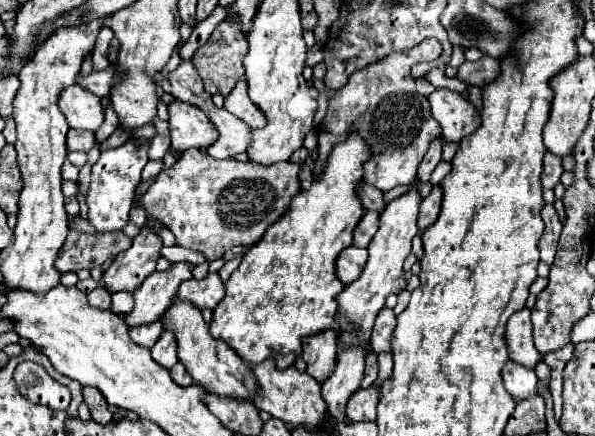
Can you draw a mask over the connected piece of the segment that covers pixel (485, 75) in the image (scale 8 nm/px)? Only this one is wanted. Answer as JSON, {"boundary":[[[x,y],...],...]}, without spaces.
{"boundary":[[[480,57],[478,61],[464,61],[458,67],[456,77],[468,85],[476,85],[482,87],[484,83],[492,81],[496,77],[496,73],[500,71],[500,63],[492,57]]]}

